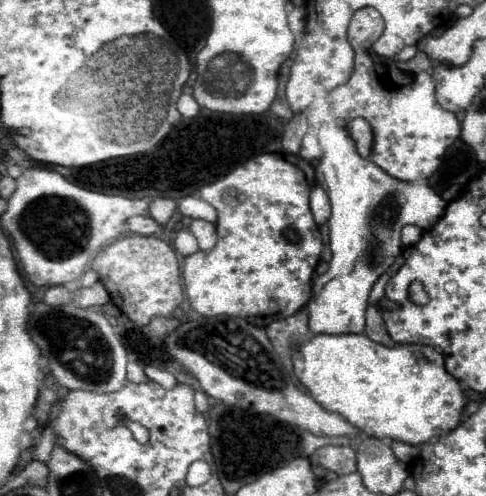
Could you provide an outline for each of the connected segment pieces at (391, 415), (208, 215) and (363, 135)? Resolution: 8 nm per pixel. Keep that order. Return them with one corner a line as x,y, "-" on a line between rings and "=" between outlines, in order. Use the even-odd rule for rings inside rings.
317,334
293,350
293,366
295,376
325,410
341,414
349,424
375,438
391,438
411,446
431,442
433,438
457,428
467,406
465,392
447,372
443,354
425,344
395,344
385,348
363,334
=
193,194
181,198
179,204
177,204
177,208
179,208
179,212
183,216
193,218
193,220
195,218
201,218
201,220
207,220
207,222
215,222
217,220
215,208
211,204
207,204
205,200
201,200
199,196
193,196
=
355,118
345,122
345,130
351,134
351,138
355,140
357,152
363,158
369,158
371,154
371,146
373,146
373,132
369,128
369,124
363,118

